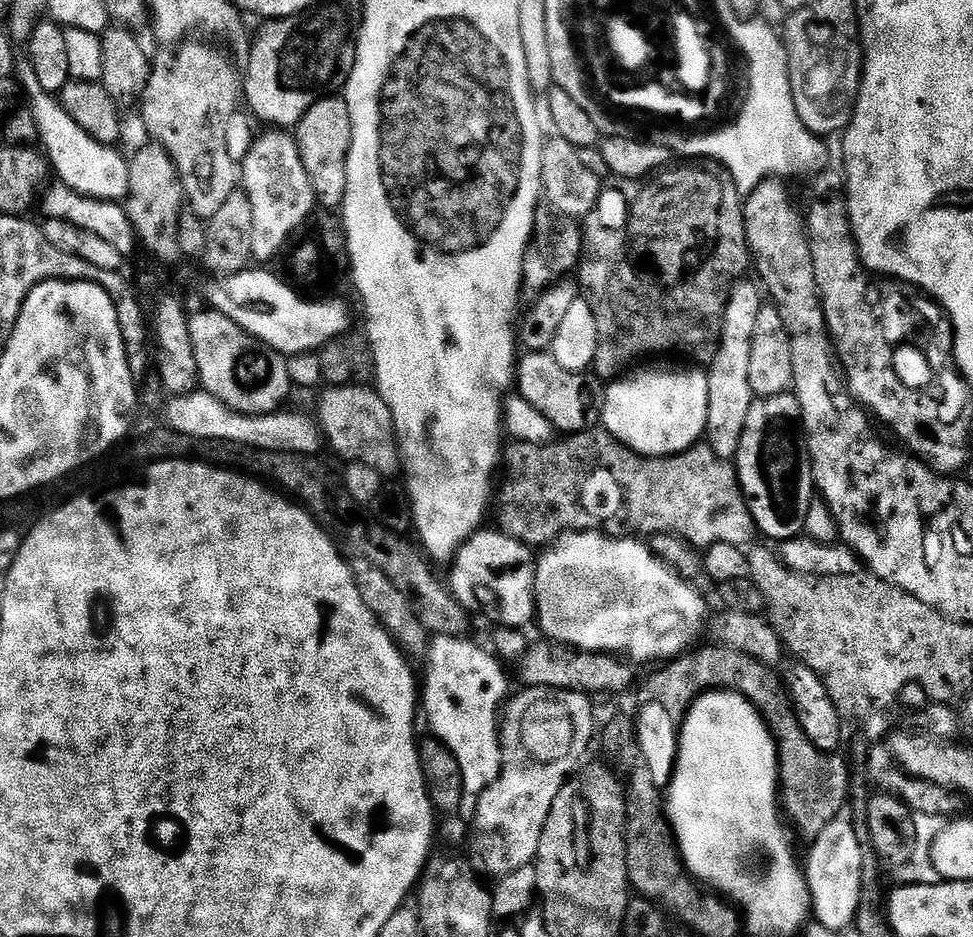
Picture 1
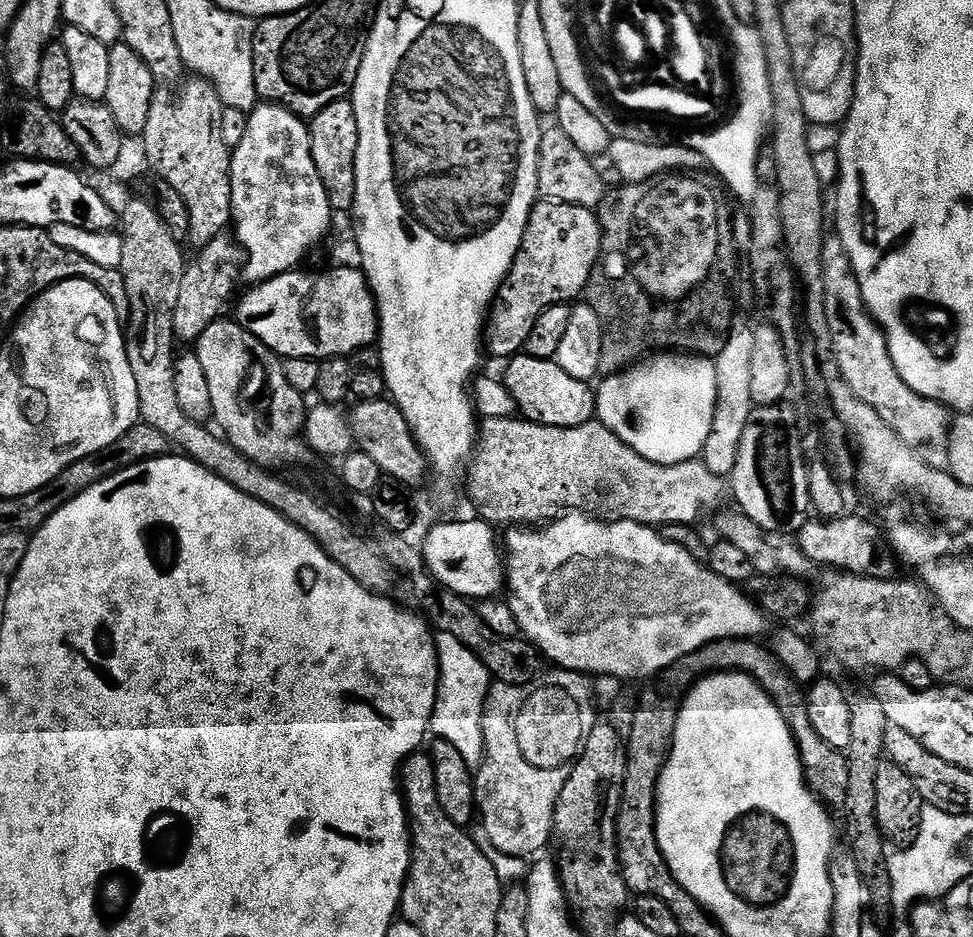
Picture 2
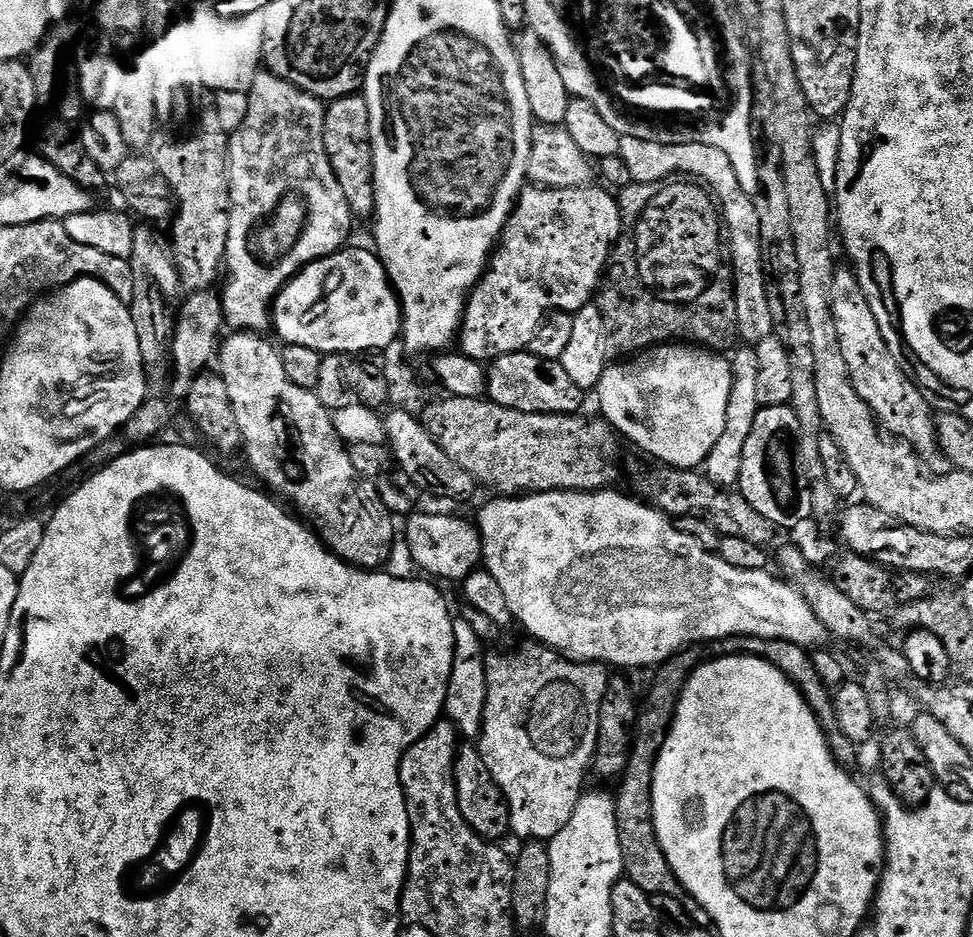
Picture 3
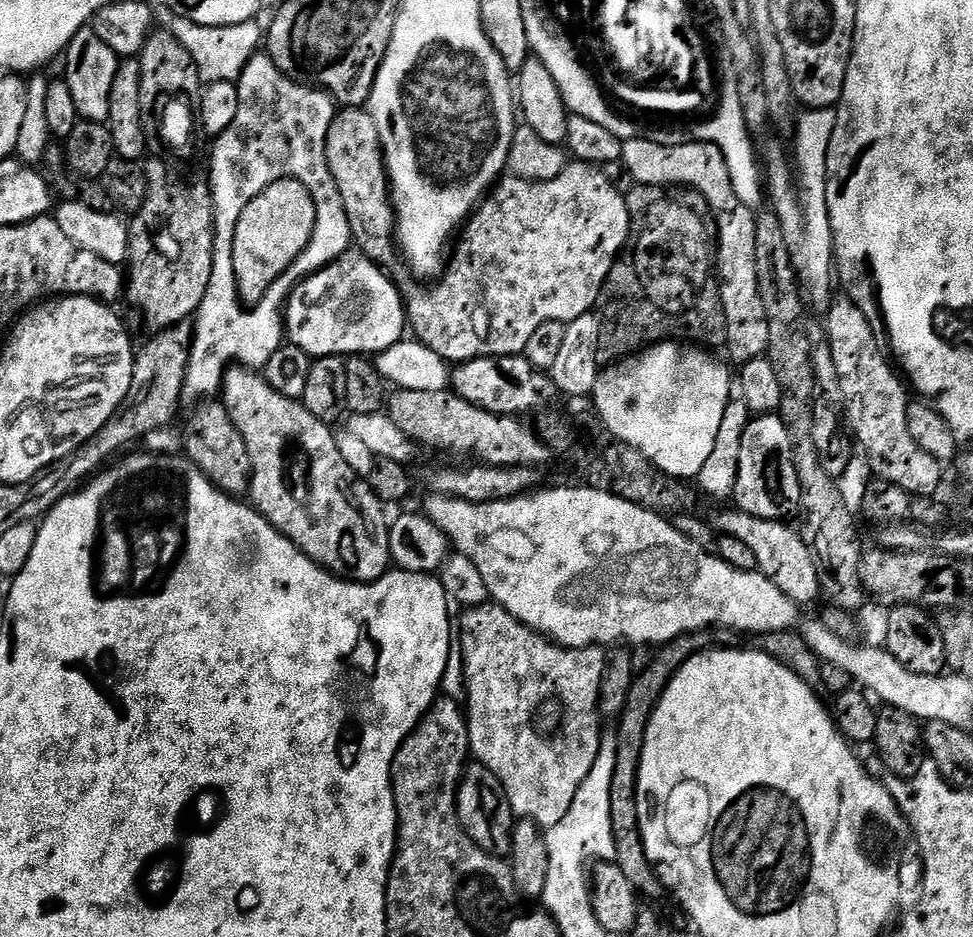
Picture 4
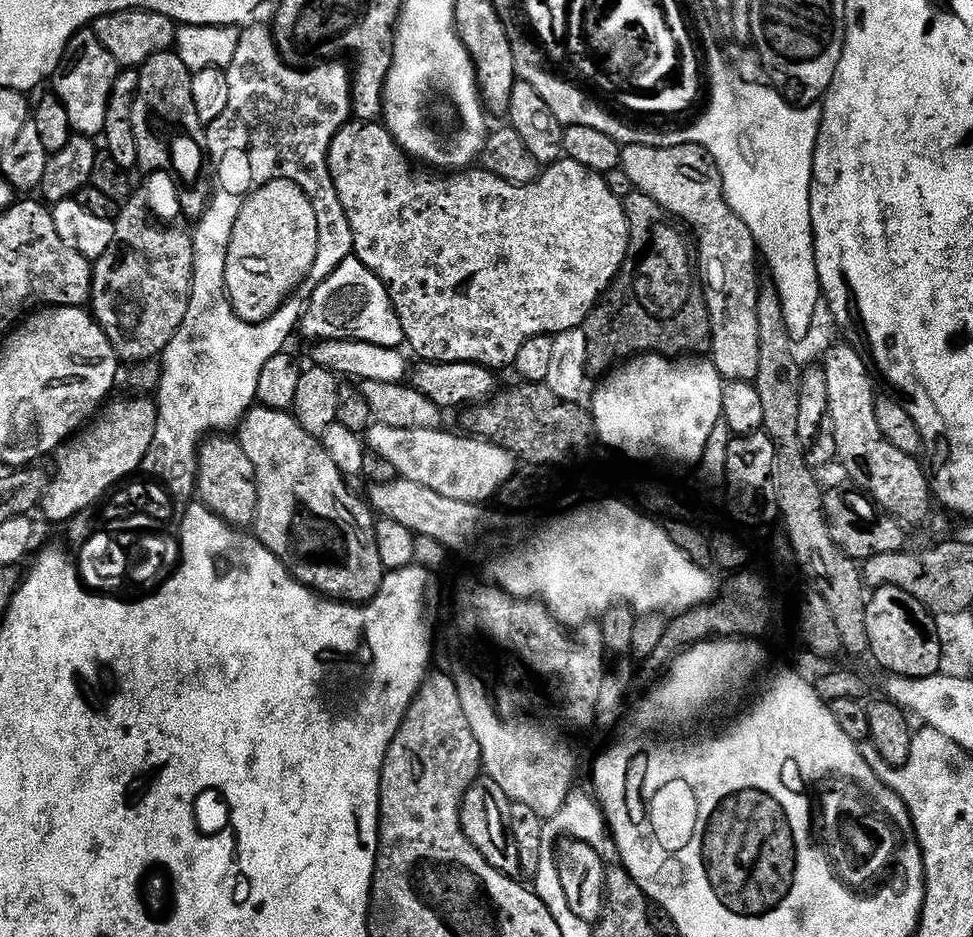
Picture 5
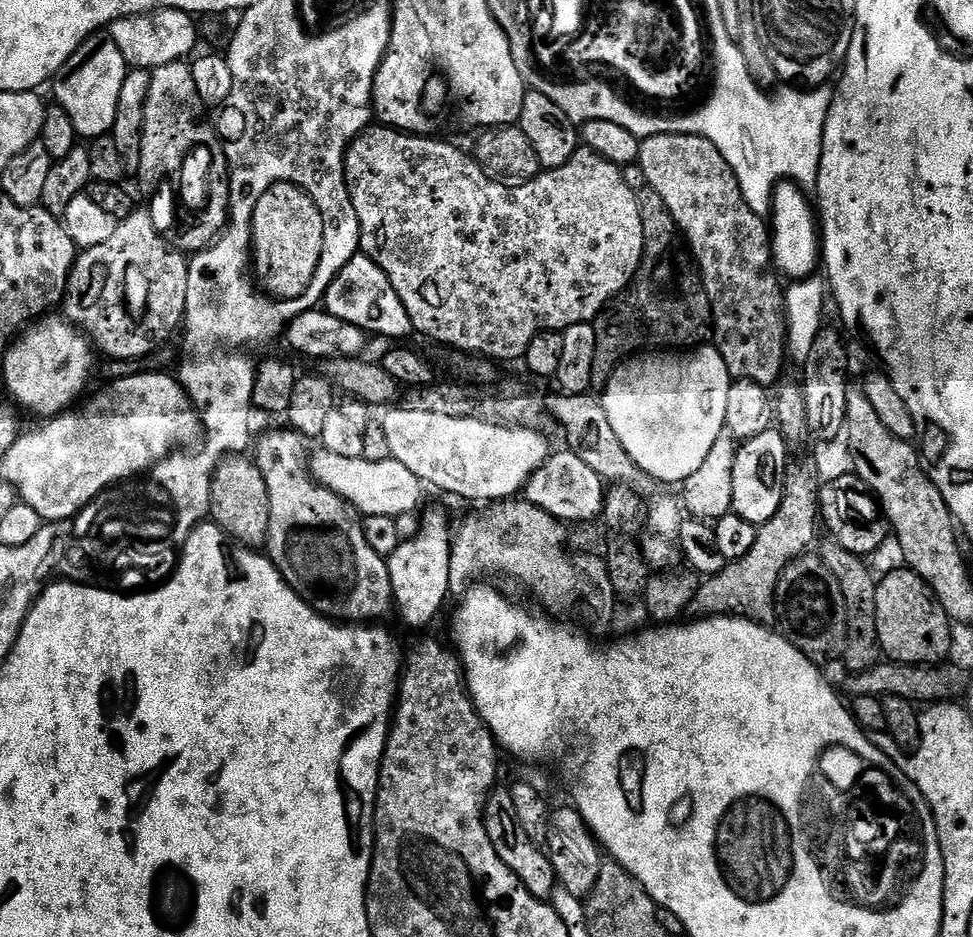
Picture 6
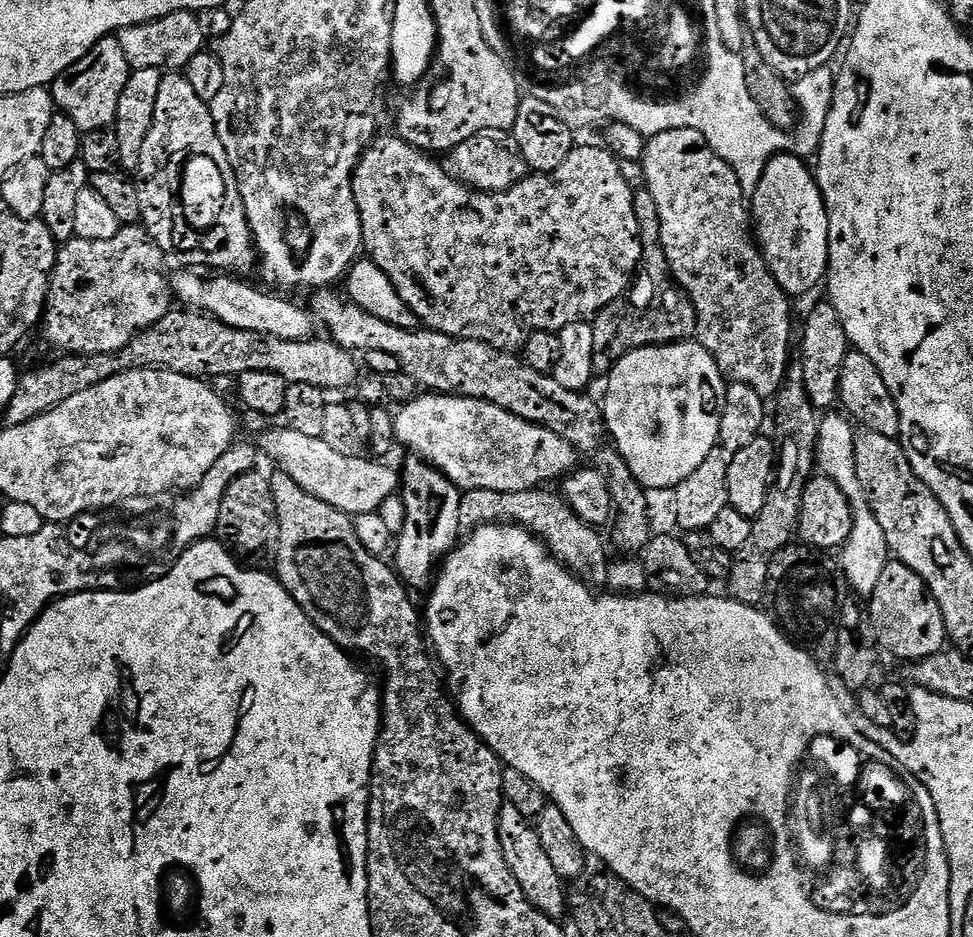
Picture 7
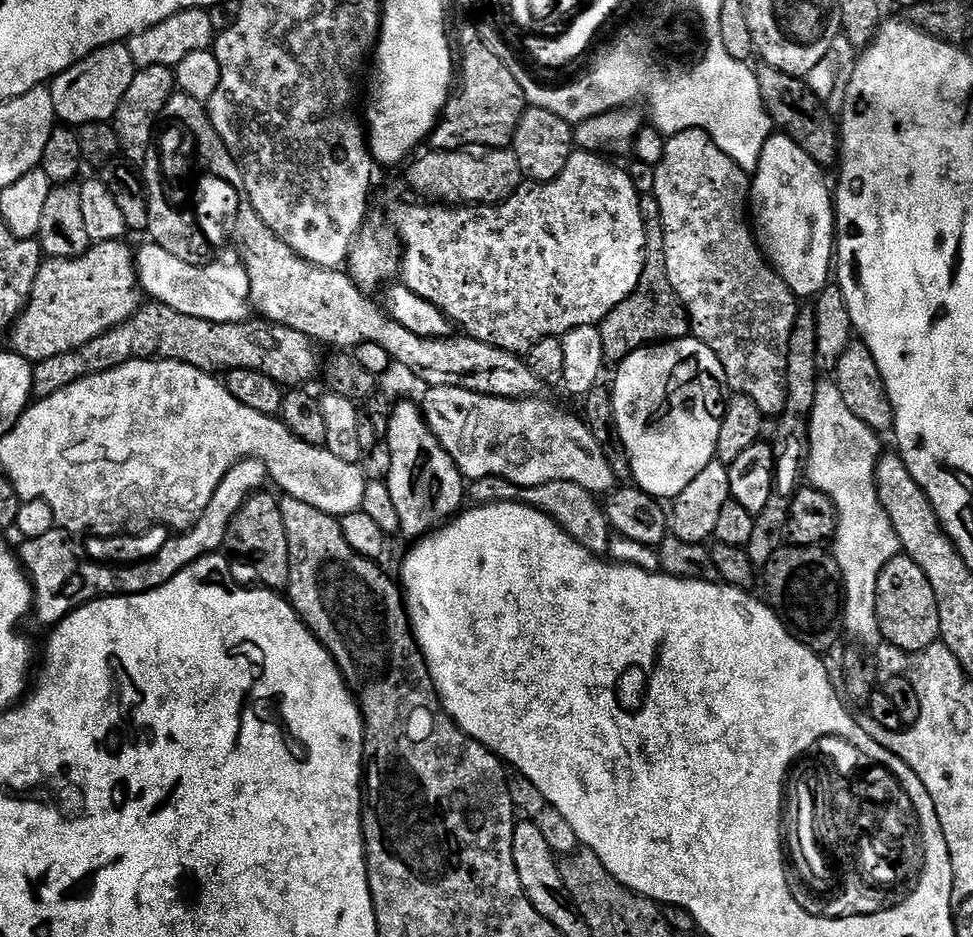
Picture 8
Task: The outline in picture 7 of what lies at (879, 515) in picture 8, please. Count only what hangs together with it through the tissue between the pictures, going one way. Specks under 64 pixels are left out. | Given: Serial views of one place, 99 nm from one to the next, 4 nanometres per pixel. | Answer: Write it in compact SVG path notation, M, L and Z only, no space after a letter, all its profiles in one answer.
M828 414L823 417L820 421L820 437L818 438L818 442L816 443L816 459L818 461L818 468L823 475L828 476L833 480L834 482L838 482L838 486L842 490L844 494L846 494L848 501L850 502L852 506L852 513L854 514L854 526L852 528L852 534L847 542L845 542L844 547L842 549L842 555L844 555L844 560L842 559L842 567L844 570L844 577L848 580L848 587L851 589L853 593L856 592L858 595L863 596L863 598L869 598L874 594L875 587L878 584L878 578L882 575L882 570L884 570L890 561L890 553L888 551L888 543L886 542L886 534L882 530L882 526L878 526L878 518L875 516L874 513L872 513L872 506L868 503L868 495L864 493L864 487L862 486L862 482L860 481L860 478L858 474L856 473L856 437L857 433L855 431L852 432L852 428L854 429L854 424L851 419L847 415L839 414L840 416L830 416L834 414Z

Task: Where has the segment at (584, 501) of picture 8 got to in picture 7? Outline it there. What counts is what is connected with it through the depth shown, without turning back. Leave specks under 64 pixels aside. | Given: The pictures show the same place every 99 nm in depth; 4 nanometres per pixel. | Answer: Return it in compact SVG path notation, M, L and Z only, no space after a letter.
M531 488L530 490L518 490L517 492L503 492L502 490L467 490L461 495L460 498L460 522L465 529L475 530L483 527L484 524L514 524L521 528L528 529L529 532L533 532L535 536L539 536L545 544L548 545L548 551L551 555L555 556L558 560L562 561L564 567L568 568L573 576L579 576L585 584L589 586L597 586L596 584L601 584L601 586L607 585L608 583L608 568L610 565L610 555L608 556L608 550L610 551L609 545L606 543L604 545L604 540L599 536L597 529L591 524L587 524L579 517L578 513L573 510L571 505L564 500L563 495L557 494L556 496L552 492L544 492L548 490L541 490L540 488Z

